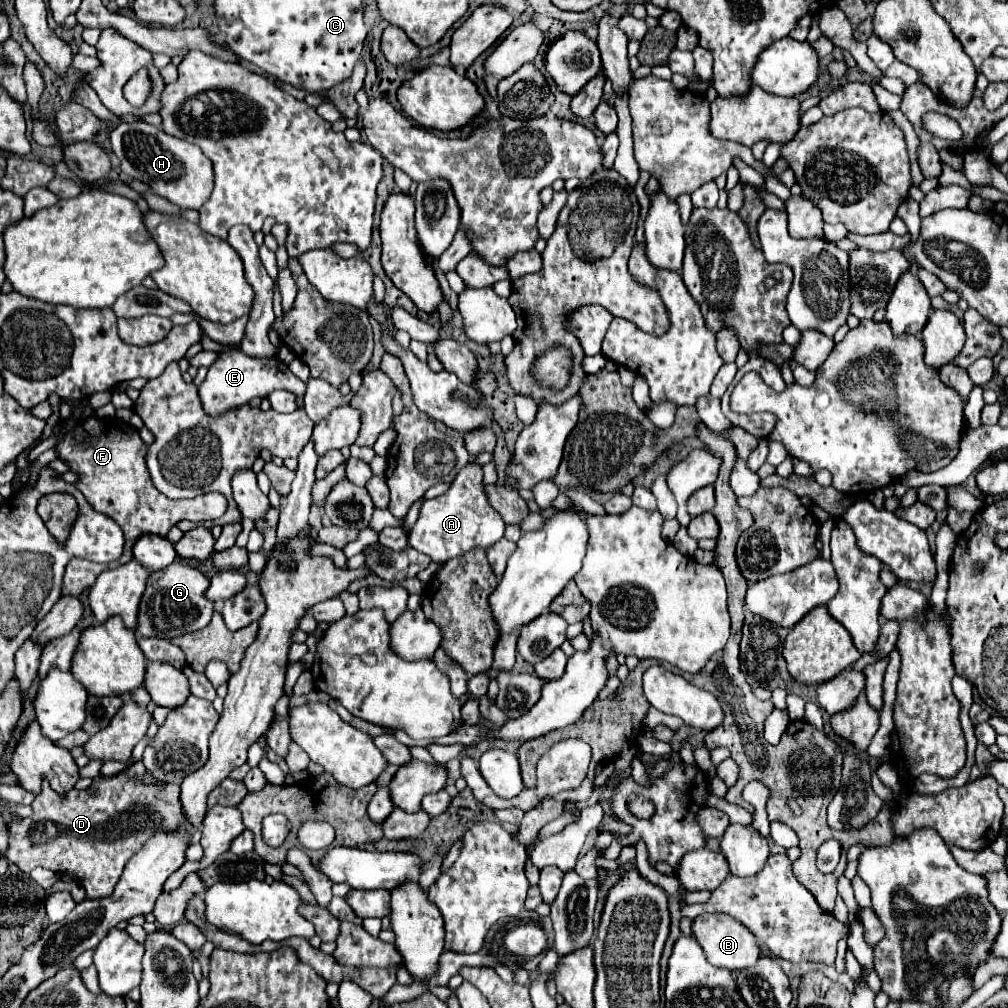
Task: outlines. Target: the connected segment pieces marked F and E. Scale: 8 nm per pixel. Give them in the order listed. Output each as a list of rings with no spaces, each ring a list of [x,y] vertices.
[[[87,417],[77,421],[73,429],[65,427],[59,421],[55,425],[55,433],[59,435],[55,443],[57,459],[65,461],[69,469],[79,475],[75,487],[85,495],[89,503],[97,503],[97,511],[109,515],[123,529],[125,535],[123,555],[115,563],[99,565],[83,559],[71,559],[63,575],[63,597],[81,595],[95,583],[95,577],[103,569],[127,563],[131,559],[131,547],[141,533],[155,533],[165,537],[167,531],[181,519],[217,519],[227,509],[227,499],[221,493],[201,493],[193,499],[169,499],[161,491],[157,491],[145,463],[147,445],[143,443],[139,431],[133,425],[119,421],[117,417]]]
[[[227,351],[221,353],[219,359],[209,367],[209,373],[205,377],[205,381],[199,385],[199,397],[203,403],[205,413],[217,417],[223,415],[231,409],[237,409],[241,405],[247,405],[253,397],[267,397],[269,393],[273,393],[275,389],[287,389],[293,391],[299,397],[299,407],[303,407],[303,381],[297,379],[289,367],[281,361],[251,361],[251,357],[247,357],[241,351]]]

